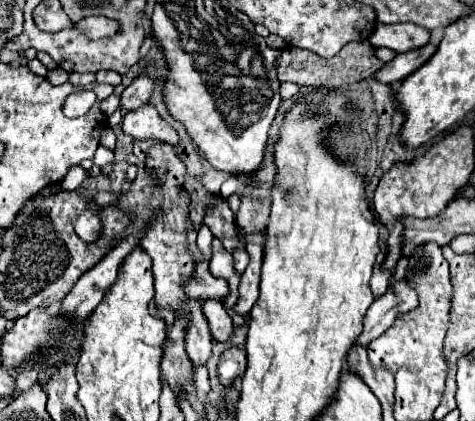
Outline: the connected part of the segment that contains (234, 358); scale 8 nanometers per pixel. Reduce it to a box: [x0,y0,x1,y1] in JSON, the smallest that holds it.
[218,347,246,387]

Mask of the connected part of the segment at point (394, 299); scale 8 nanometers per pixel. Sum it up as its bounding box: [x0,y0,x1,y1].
[358,281,418,345]

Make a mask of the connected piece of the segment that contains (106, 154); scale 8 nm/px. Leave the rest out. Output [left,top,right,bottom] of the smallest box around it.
[94,145,114,167]

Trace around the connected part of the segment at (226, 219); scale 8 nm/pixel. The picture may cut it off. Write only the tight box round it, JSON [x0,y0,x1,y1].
[204,195,244,251]

